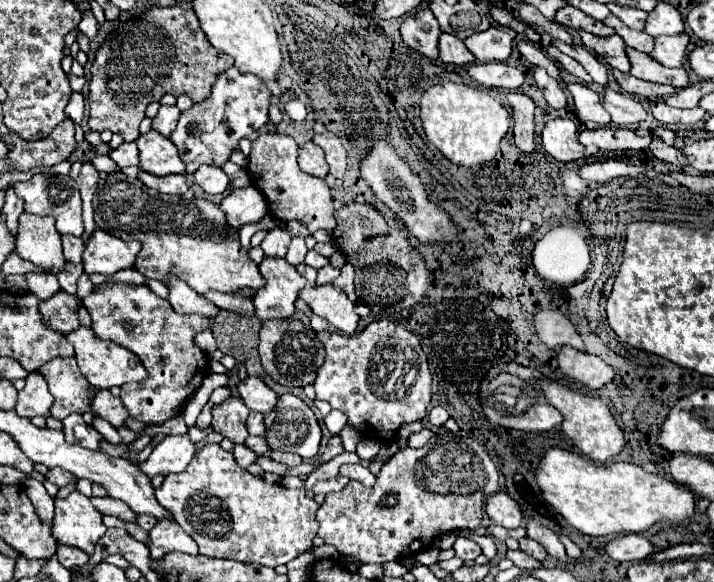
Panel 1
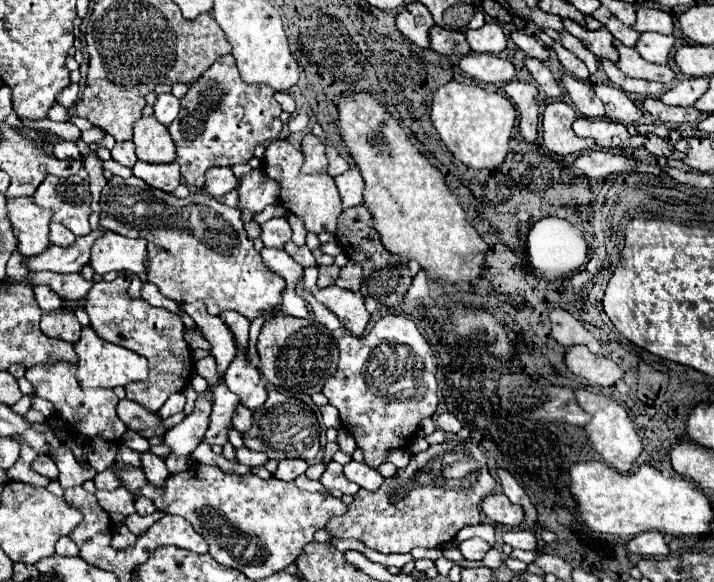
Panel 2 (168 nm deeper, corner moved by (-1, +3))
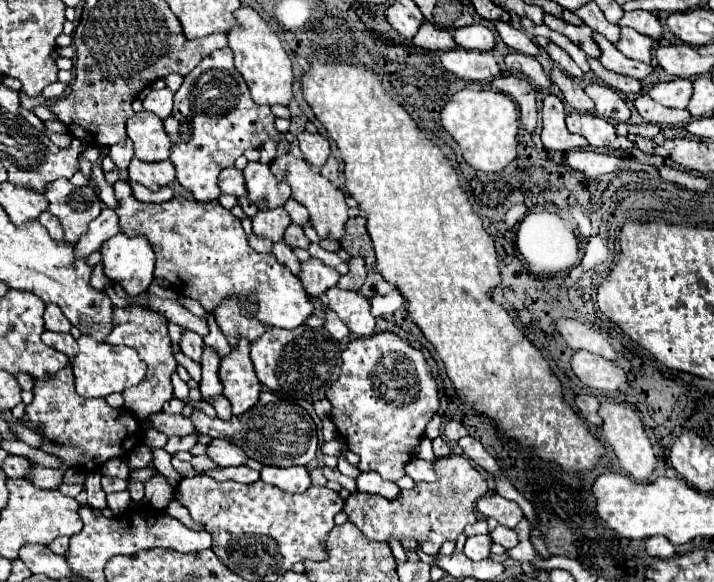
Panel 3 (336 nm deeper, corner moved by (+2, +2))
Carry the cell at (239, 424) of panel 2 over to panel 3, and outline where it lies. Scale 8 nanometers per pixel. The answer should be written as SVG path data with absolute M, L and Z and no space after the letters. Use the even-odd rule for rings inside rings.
M219 395L219 397L215 397L215 401L213 401L213 407L217 409L217 415L219 415L219 419L223 419L223 421L231 421L231 417L233 417L233 413L231 413L231 403L223 397L223 395Z

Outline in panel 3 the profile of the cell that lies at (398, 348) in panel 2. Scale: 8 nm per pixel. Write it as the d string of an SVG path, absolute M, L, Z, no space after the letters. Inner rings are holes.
M383 331L371 337L353 339L343 351L343 367L339 379L327 391L327 399L331 401L331 421L337 427L337 433L349 443L349 449L361 457L359 471L377 471L383 479L397 481L405 475L403 467L415 455L415 449L423 437L425 425L439 409L439 393L437 383L431 375L431 367L423 353L409 345L407 339Z

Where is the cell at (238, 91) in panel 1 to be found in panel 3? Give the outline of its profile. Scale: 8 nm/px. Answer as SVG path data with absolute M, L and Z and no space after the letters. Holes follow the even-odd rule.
M229 47L217 49L209 57L205 57L183 81L181 89L175 93L175 105L173 113L163 121L165 131L171 139L171 163L177 169L179 183L193 193L197 201L215 201L221 191L217 187L217 175L221 169L231 167L237 157L243 155L247 149L259 149L267 139L279 141L281 133L275 129L275 115L271 113L271 107L257 105L251 99L251 93L239 75L239 71L233 65L233 53Z

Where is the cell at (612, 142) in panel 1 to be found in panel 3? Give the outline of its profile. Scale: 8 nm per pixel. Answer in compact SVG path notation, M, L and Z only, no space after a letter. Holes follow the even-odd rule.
M569 113L567 115L567 129L571 133L583 135L593 147L611 147L611 149L625 149L629 143L627 139L619 139L615 135L615 125L601 119L601 117L593 117L589 113Z

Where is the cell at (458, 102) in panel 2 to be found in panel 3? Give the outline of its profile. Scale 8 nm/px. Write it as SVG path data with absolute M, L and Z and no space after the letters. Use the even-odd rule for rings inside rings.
M461 89L449 97L441 109L443 129L457 141L461 147L463 159L477 171L493 173L507 167L517 151L517 105L503 93L495 91L473 91Z

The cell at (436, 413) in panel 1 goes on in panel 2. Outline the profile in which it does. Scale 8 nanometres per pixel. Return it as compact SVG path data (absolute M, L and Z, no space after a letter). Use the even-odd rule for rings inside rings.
M450 412L440 414L436 424L438 424L438 428L440 428L440 430L444 430L444 432L448 432L448 434L456 434L456 432L462 428L462 424L458 422L458 418L456 418L454 414L450 414Z

